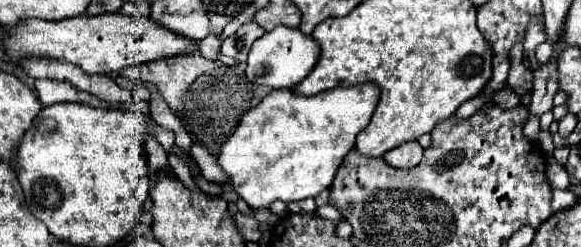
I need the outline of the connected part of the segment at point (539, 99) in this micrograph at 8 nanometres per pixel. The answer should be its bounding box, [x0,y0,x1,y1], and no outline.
[529,51,557,117]

